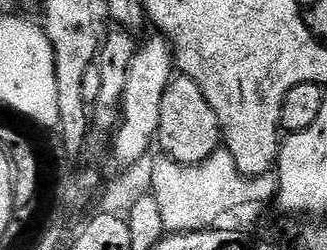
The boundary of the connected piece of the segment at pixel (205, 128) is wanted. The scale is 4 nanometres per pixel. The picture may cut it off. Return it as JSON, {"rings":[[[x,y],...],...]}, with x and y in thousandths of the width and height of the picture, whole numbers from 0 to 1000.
{"rings":[[[541,304],[511,336],[498,416],[486,416],[486,512],[474,568],[483,588],[492,580],[489,612],[502,628],[526,632],[560,664],[609,660],[679,580],[676,500],[664,492],[657,448],[584,316]]]}

